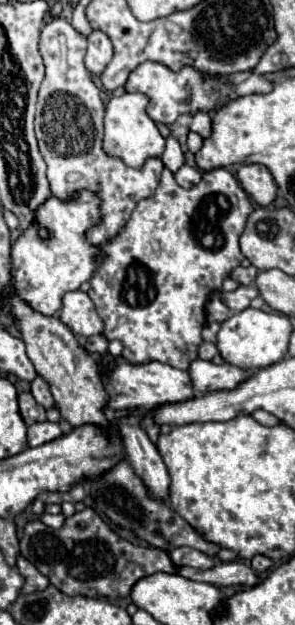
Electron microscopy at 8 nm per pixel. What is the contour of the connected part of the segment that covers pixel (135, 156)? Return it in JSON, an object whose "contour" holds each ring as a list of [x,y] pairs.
{"contour":[[[123,93],[113,97],[107,103],[105,111],[105,137],[103,137],[103,151],[111,157],[119,157],[129,167],[143,167],[143,163],[151,157],[161,157],[165,139],[161,137],[155,121],[145,113],[149,99],[143,93]]]}

